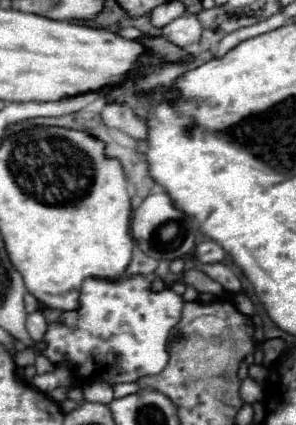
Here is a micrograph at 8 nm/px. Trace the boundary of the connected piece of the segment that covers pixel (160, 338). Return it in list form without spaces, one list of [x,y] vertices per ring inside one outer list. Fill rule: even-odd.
[[[142,275],[128,279],[108,281],[108,279],[86,279],[80,295],[80,309],[62,313],[58,323],[50,323],[44,341],[48,343],[44,355],[54,363],[66,357],[76,373],[86,379],[104,379],[112,385],[136,381],[142,375],[156,375],[166,367],[168,353],[166,341],[170,329],[180,321],[184,301],[170,289],[160,293],[150,291],[150,283]],[[92,363],[98,367],[92,369]],[[116,367],[116,375],[108,371]]]

